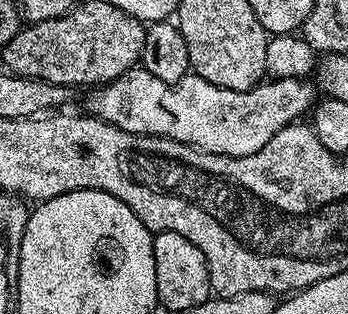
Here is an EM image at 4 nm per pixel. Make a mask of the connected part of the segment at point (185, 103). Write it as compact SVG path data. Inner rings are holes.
M137 67L123 73L117 81L110 81L103 87L91 90L88 97L87 112L93 117L99 117L108 125L118 127L127 133L142 135L143 137L168 137L183 145L200 149L204 153L226 155L227 157L241 157L254 155L254 151L262 151L270 141L287 125L299 122L300 117L309 112L314 105L312 97L313 86L307 80L294 77L282 77L269 83L261 83L246 91L230 91L210 83L206 79L189 75L183 77L176 85L162 83L162 79L154 79L144 68Z

